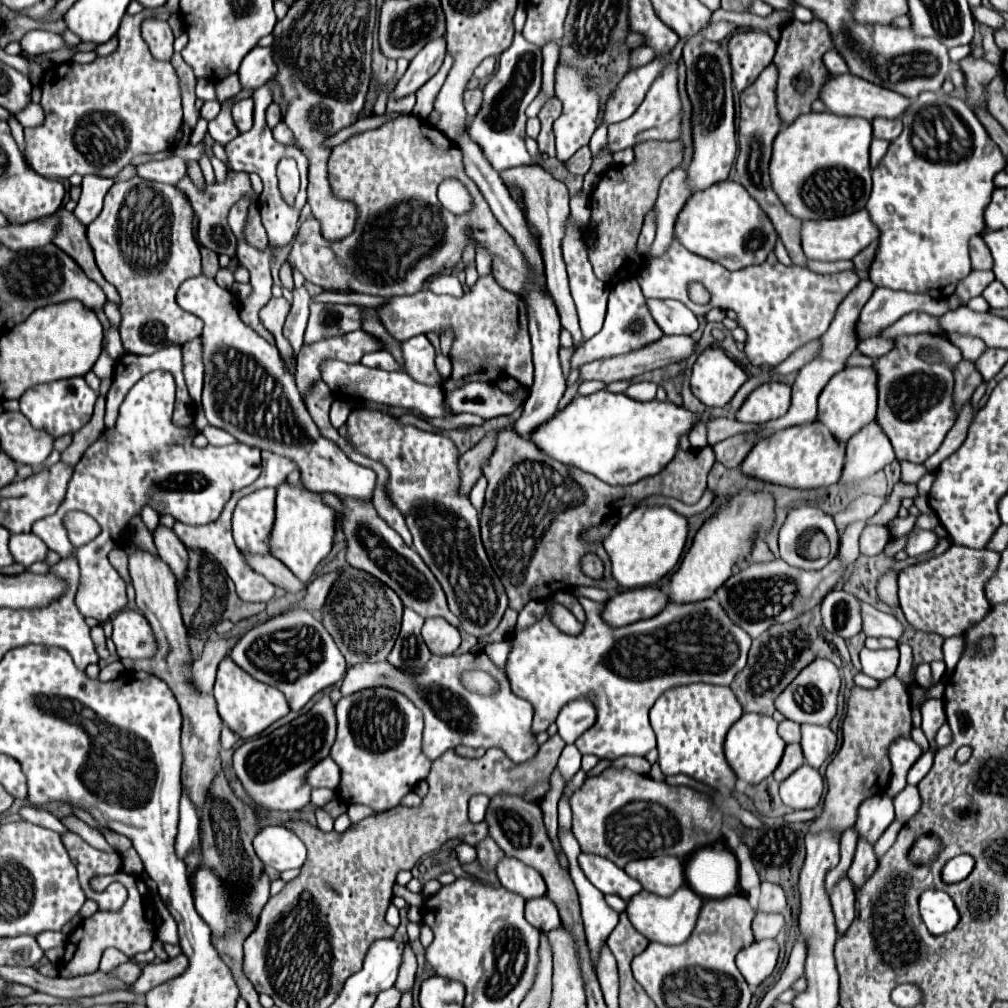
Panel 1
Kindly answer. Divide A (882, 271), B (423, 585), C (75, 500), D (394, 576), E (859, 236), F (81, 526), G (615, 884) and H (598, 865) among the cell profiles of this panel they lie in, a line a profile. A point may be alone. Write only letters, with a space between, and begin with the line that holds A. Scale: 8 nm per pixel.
A
B D
C
E
F
G H

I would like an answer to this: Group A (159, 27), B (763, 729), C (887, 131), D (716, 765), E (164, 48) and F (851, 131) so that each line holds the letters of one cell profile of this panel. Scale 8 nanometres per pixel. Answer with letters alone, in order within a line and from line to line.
A E
B
C
D
F

